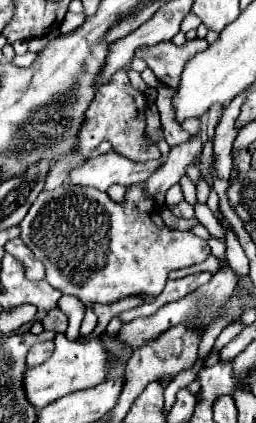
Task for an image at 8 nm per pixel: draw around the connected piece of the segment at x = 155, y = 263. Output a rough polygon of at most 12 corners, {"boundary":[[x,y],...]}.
{"boundary":[[139,184],[43,190],[21,220],[45,280],[91,302],[153,298],[209,244]]}

